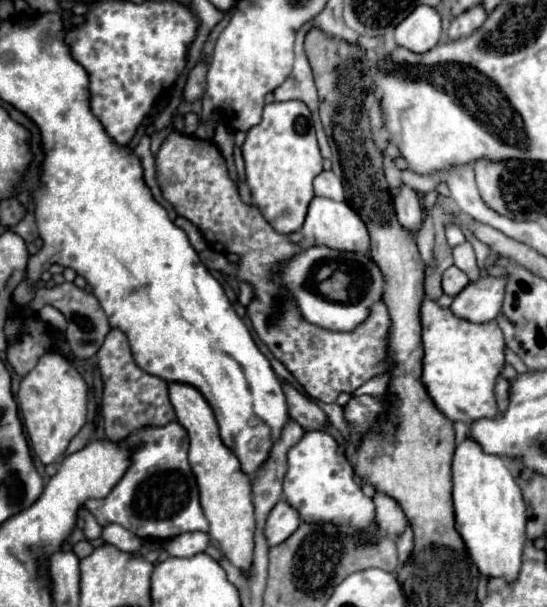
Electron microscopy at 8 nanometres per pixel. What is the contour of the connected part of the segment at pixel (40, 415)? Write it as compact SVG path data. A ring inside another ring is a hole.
M57 351L39 357L37 365L23 377L17 401L31 447L43 465L59 461L69 441L87 423L87 383L77 367Z

